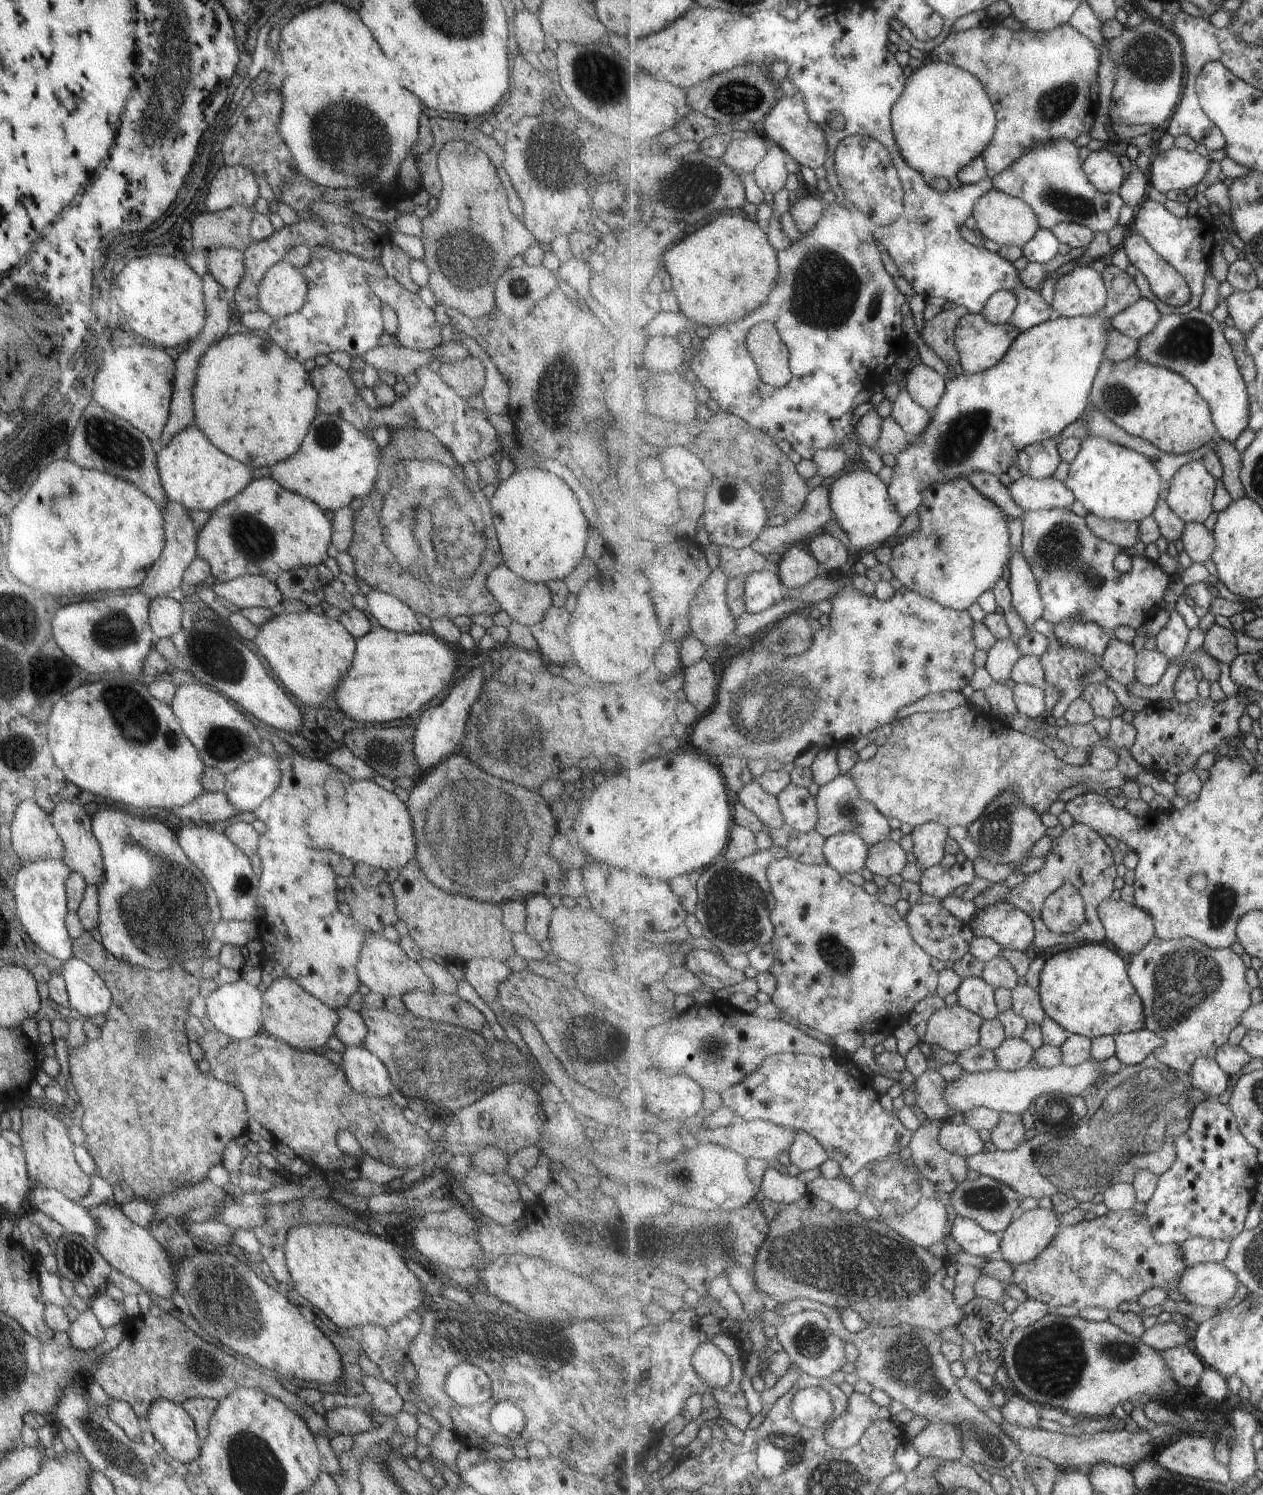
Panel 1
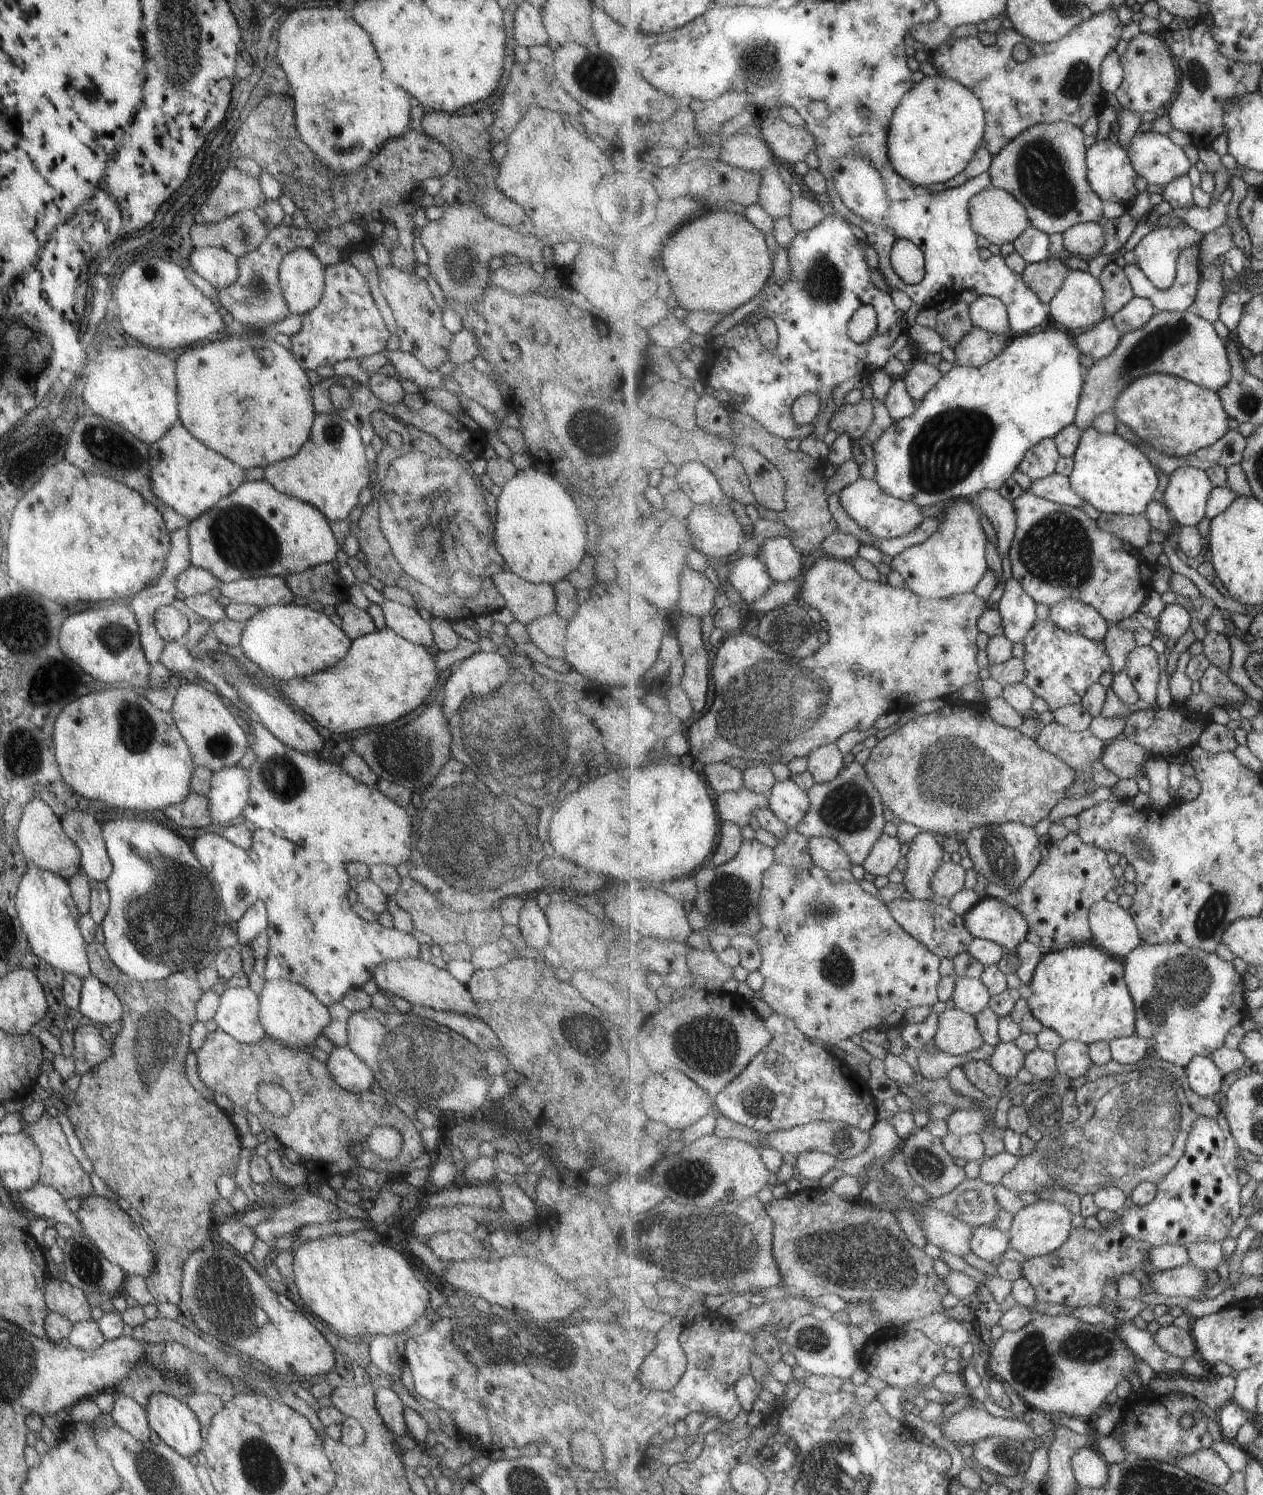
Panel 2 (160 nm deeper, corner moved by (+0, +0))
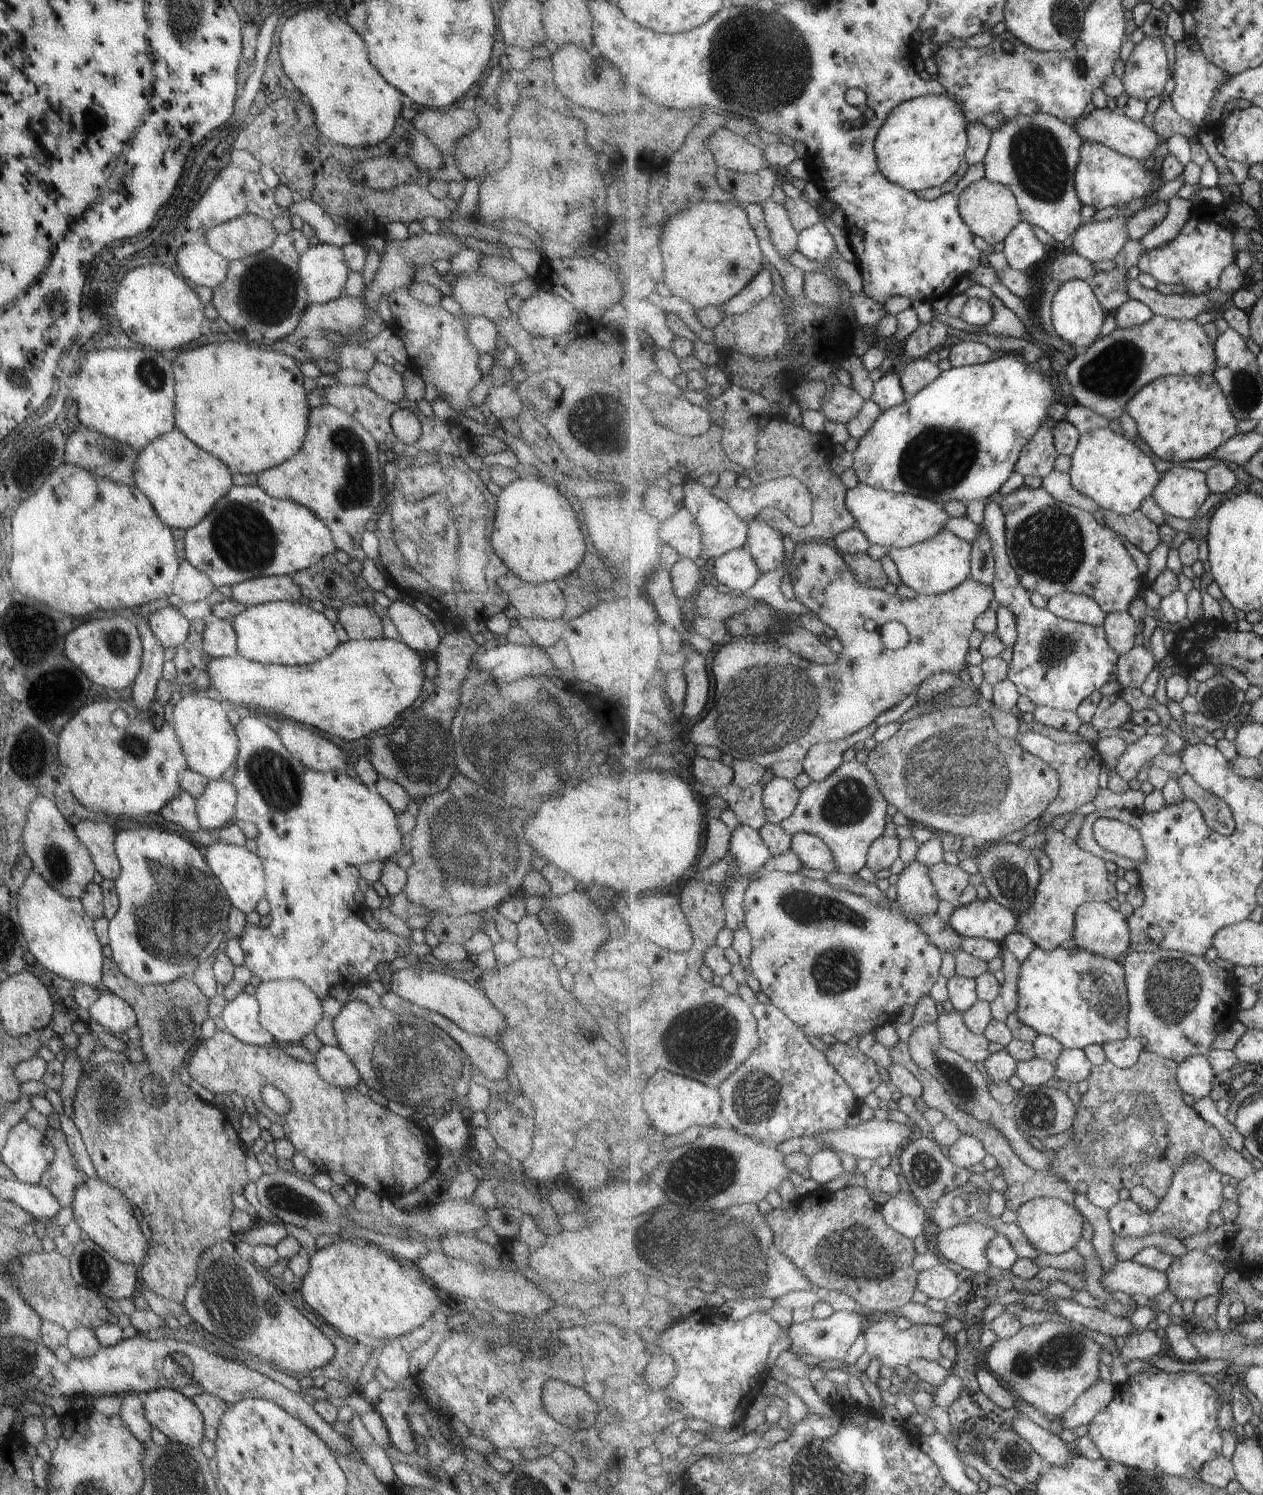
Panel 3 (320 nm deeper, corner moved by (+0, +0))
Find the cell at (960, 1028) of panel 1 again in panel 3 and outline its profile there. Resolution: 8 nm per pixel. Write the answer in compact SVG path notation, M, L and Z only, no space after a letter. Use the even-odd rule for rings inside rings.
M959 1011L942 1013L936 1023L943 1044L967 1060L985 1062L992 1055L989 1050L990 1040L985 1035L971 1032Z

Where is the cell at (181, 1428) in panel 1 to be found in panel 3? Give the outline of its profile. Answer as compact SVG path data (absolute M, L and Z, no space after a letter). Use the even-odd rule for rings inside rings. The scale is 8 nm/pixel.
M158 1388L140 1394L145 1420L174 1443L193 1448L201 1442L204 1424L191 1399L175 1389Z

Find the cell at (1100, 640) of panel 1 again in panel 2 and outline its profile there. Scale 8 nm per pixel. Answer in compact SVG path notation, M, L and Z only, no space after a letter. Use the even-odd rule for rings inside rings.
M1066 598L1050 608L1050 619L1062 629L1081 633L1091 640L1103 641L1111 624L1093 605L1085 604L1078 598Z

